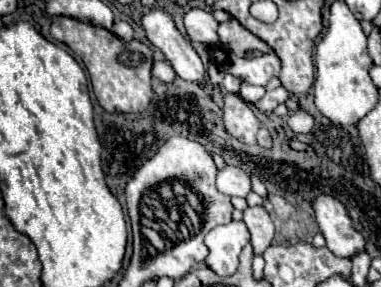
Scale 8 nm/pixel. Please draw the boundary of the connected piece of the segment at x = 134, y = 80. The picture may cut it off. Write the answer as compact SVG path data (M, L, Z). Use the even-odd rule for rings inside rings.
M55 16L51 24L51 36L57 42L67 44L81 56L93 84L93 92L107 112L143 112L153 98L151 90L151 66L153 50L139 40L121 40L105 28L79 22L67 16Z

